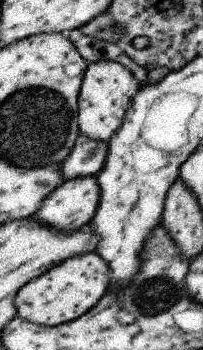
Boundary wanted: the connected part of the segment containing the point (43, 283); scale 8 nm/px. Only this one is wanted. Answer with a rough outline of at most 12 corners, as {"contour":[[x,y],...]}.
{"contour":[[96,254],[18,292],[16,316],[50,328],[88,314],[112,282]]}

